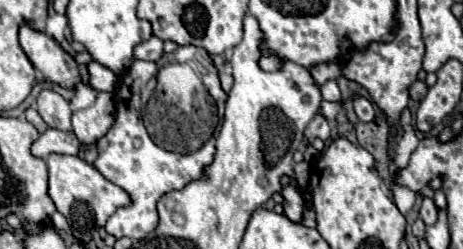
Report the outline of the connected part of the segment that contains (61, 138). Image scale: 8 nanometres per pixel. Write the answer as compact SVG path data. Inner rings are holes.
M48 128L32 144L32 154L42 158L42 160L46 160L48 154L52 154L52 152L56 152L56 154L78 154L78 150L80 150L80 142L74 136L74 132L62 132L62 130L54 130L54 128Z

